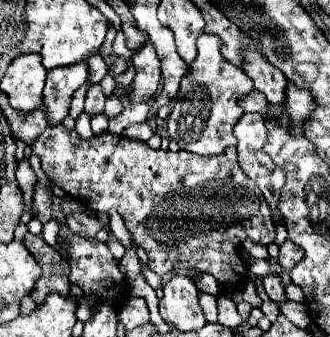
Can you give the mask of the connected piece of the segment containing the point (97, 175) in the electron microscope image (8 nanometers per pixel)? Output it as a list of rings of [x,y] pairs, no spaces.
[[[64,125],[48,127],[32,145],[32,151],[42,161],[42,171],[62,187],[72,199],[76,199],[84,209],[90,211],[108,211],[118,209],[124,217],[128,231],[134,235],[136,245],[148,253],[150,269],[160,277],[168,271],[186,265],[194,267],[200,273],[210,273],[216,277],[222,291],[240,289],[248,281],[248,265],[240,255],[240,245],[250,239],[260,245],[270,245],[276,235],[272,221],[272,211],[262,199],[256,185],[244,189],[244,173],[238,165],[236,149],[226,149],[224,155],[200,157],[188,151],[162,151],[150,149],[148,145],[138,145],[144,141],[134,141],[114,133],[94,135],[88,141],[82,141],[76,131],[64,129]]]

